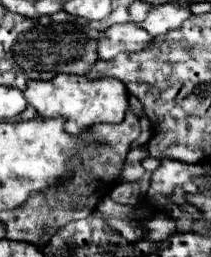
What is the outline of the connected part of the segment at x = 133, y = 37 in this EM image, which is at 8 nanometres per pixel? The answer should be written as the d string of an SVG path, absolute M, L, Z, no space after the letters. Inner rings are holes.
M120 23L108 27L98 37L98 59L114 59L118 53L138 53L150 45L150 35L134 25Z

